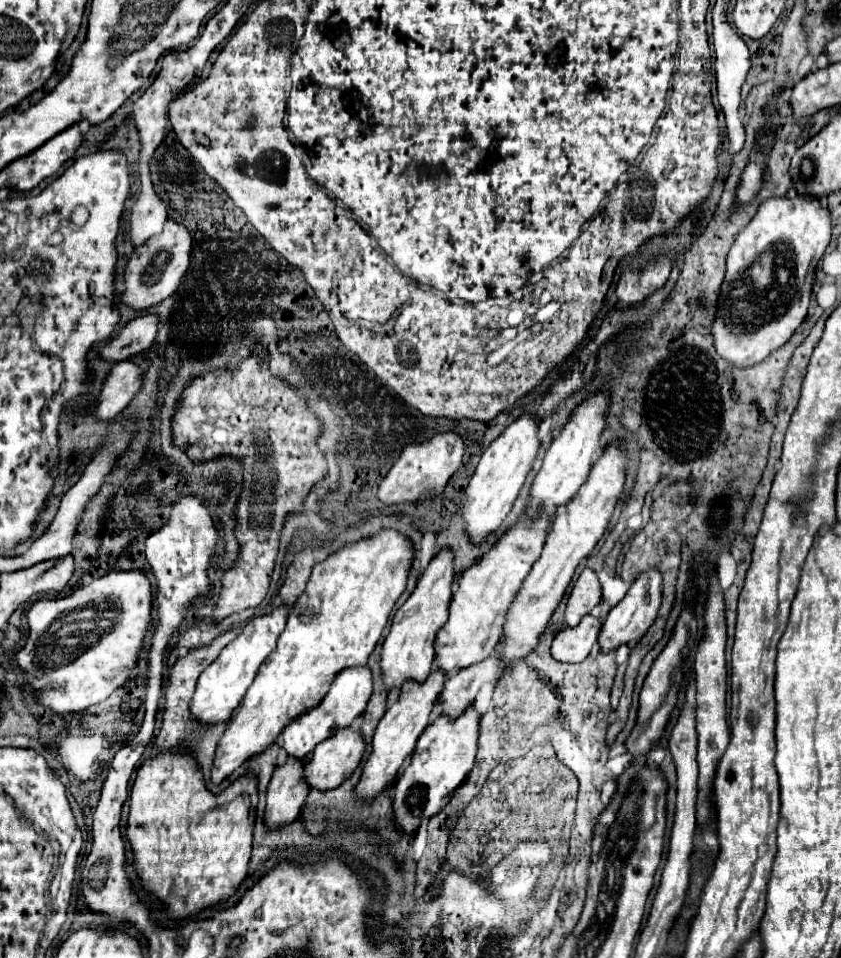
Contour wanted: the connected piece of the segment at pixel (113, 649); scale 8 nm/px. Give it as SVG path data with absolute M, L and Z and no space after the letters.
M110 571L108 575L94 579L90 585L76 589L70 597L38 599L26 613L30 635L18 649L18 655L14 655L18 667L22 667L26 685L48 711L58 715L80 713L90 705L108 699L136 669L144 635L150 625L150 611L152 587L146 575L140 571Z

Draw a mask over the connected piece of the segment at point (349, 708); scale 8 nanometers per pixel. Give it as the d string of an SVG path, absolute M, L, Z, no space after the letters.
M350 667L350 669L340 671L336 675L328 695L324 697L324 701L316 709L308 711L306 715L300 715L300 719L294 719L284 729L284 733L280 737L282 739L282 749L290 757L304 761L320 741L334 735L336 729L350 727L352 721L362 715L362 711L366 709L366 703L370 699L370 693L372 693L372 673L370 673L368 667Z

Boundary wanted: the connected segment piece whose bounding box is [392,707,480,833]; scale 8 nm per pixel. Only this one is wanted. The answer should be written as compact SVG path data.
M468 707L456 721L448 721L448 717L440 715L424 729L412 753L410 765L394 785L394 823L400 831L416 833L422 821L438 815L452 799L454 789L464 783L478 751L478 725L480 719L476 709Z

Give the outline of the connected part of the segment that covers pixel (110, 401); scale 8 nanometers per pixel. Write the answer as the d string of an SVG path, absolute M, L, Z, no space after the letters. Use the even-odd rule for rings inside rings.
M130 361L116 363L110 369L108 377L104 379L104 385L98 395L98 403L94 407L94 415L100 421L110 421L134 399L140 387L142 387L140 367Z

